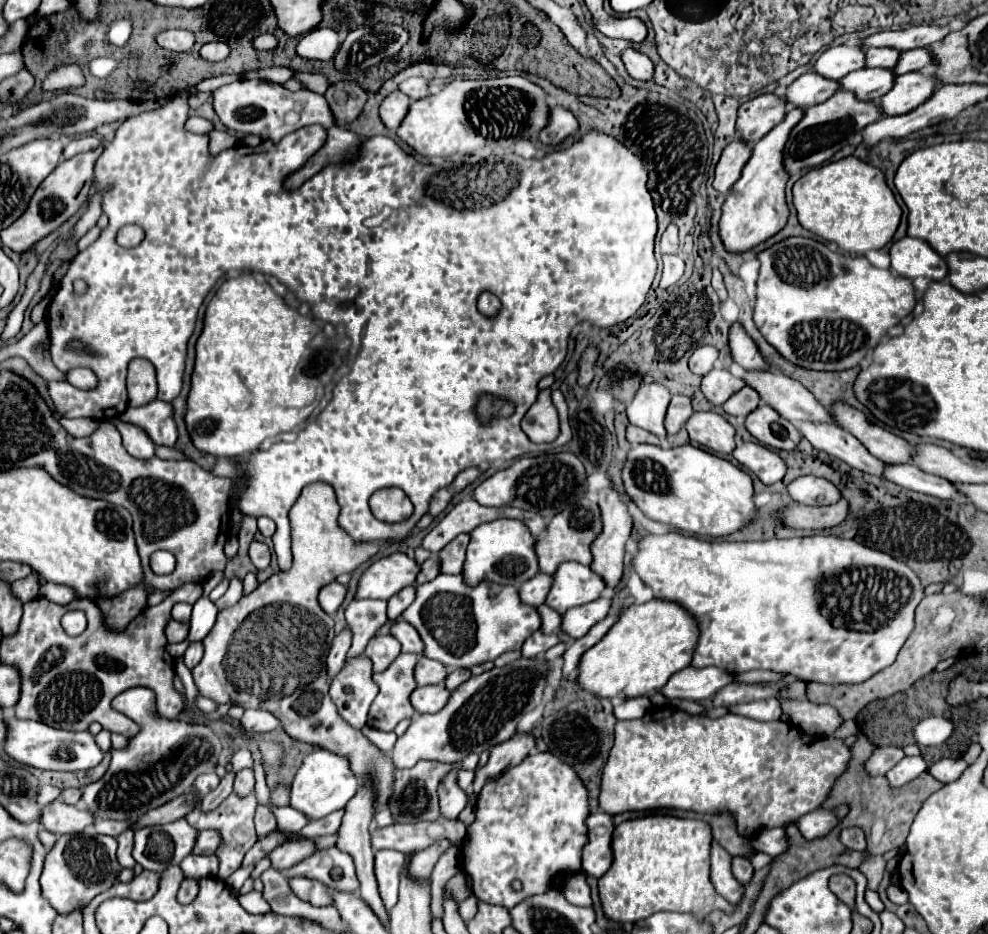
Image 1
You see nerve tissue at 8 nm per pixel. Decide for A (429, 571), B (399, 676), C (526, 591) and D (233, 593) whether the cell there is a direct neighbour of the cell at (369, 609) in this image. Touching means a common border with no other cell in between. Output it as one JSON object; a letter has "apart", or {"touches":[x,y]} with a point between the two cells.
{"A":"apart","B":"apart","C":"apart","D":"apart"}

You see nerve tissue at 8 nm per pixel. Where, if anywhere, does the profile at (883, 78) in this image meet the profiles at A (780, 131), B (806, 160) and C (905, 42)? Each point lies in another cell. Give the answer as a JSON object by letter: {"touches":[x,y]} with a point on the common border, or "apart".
{"A":"apart","B":{"touches":[856,96]},"C":"apart"}

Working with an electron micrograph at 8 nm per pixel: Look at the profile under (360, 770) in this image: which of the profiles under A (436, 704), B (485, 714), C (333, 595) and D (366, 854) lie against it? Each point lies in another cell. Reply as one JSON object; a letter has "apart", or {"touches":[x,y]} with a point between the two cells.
{"A":"apart","B":{"touches":[392,761]},"C":{"touches":[319,602]},"D":{"touches":[372,792]}}

